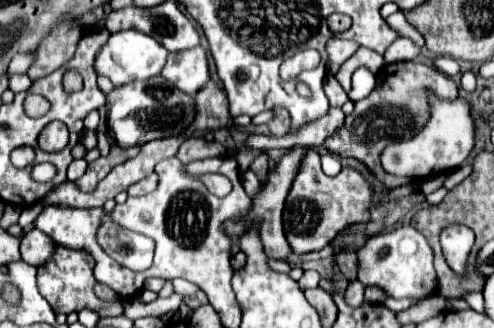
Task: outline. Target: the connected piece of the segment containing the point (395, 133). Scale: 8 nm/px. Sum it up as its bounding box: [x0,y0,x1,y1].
[323,62,459,188]

